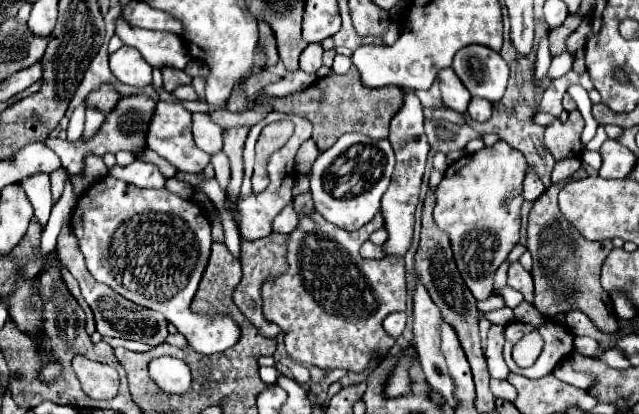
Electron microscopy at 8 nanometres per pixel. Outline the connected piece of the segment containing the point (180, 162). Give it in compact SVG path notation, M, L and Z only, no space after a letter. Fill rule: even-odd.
M163 101L157 103L157 109L155 109L155 115L151 119L149 133L147 133L147 147L153 149L155 153L159 153L169 163L173 163L183 173L195 173L197 175L209 163L209 155L205 155L193 141L191 113L181 103L163 103Z

